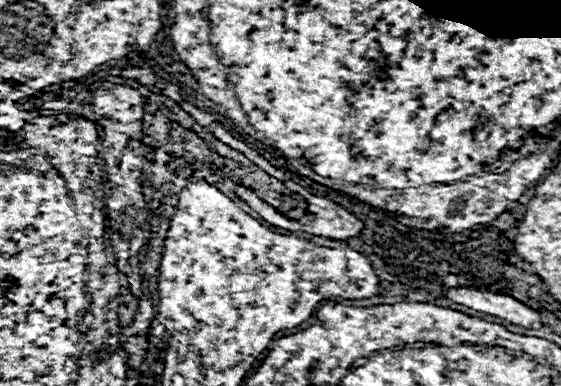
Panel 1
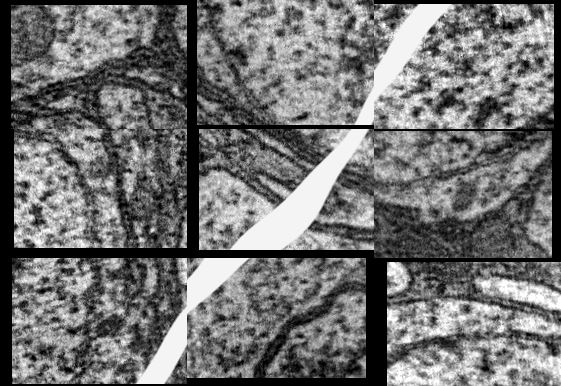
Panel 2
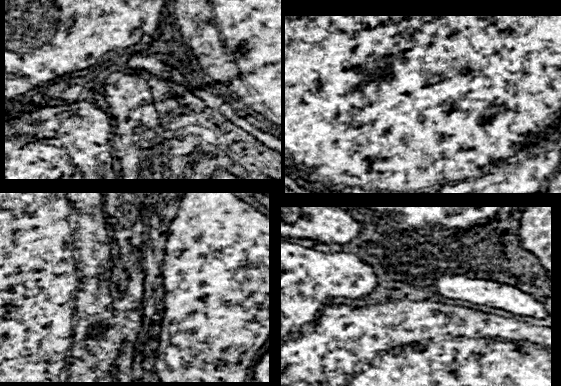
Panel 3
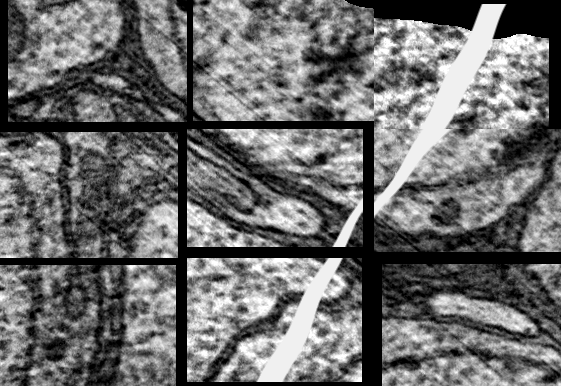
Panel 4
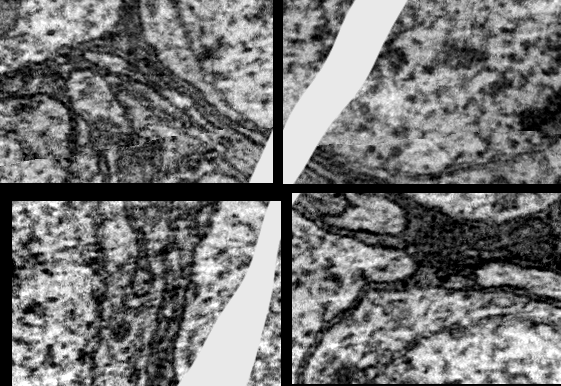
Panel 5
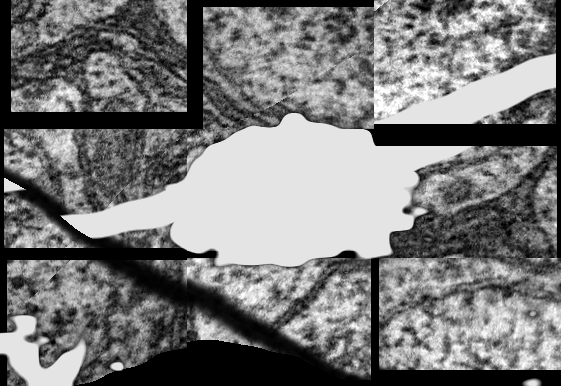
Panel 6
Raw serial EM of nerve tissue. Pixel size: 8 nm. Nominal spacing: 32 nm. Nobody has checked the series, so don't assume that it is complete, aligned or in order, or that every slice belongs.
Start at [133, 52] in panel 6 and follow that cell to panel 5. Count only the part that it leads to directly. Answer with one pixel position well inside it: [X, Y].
[110, 62]

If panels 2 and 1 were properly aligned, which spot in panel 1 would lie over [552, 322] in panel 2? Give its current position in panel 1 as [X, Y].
[515, 333]

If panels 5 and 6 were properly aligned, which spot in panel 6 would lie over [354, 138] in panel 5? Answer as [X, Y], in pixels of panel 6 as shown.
[353, 95]

